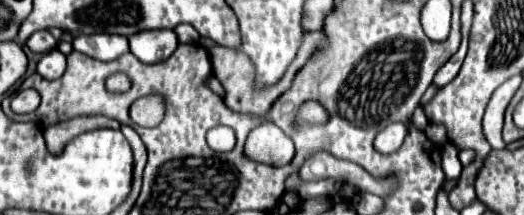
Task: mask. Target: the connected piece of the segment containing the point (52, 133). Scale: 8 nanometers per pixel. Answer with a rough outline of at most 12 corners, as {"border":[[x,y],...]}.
{"border":[[75,116],[43,130],[49,152],[95,128],[119,128],[107,116]]}

